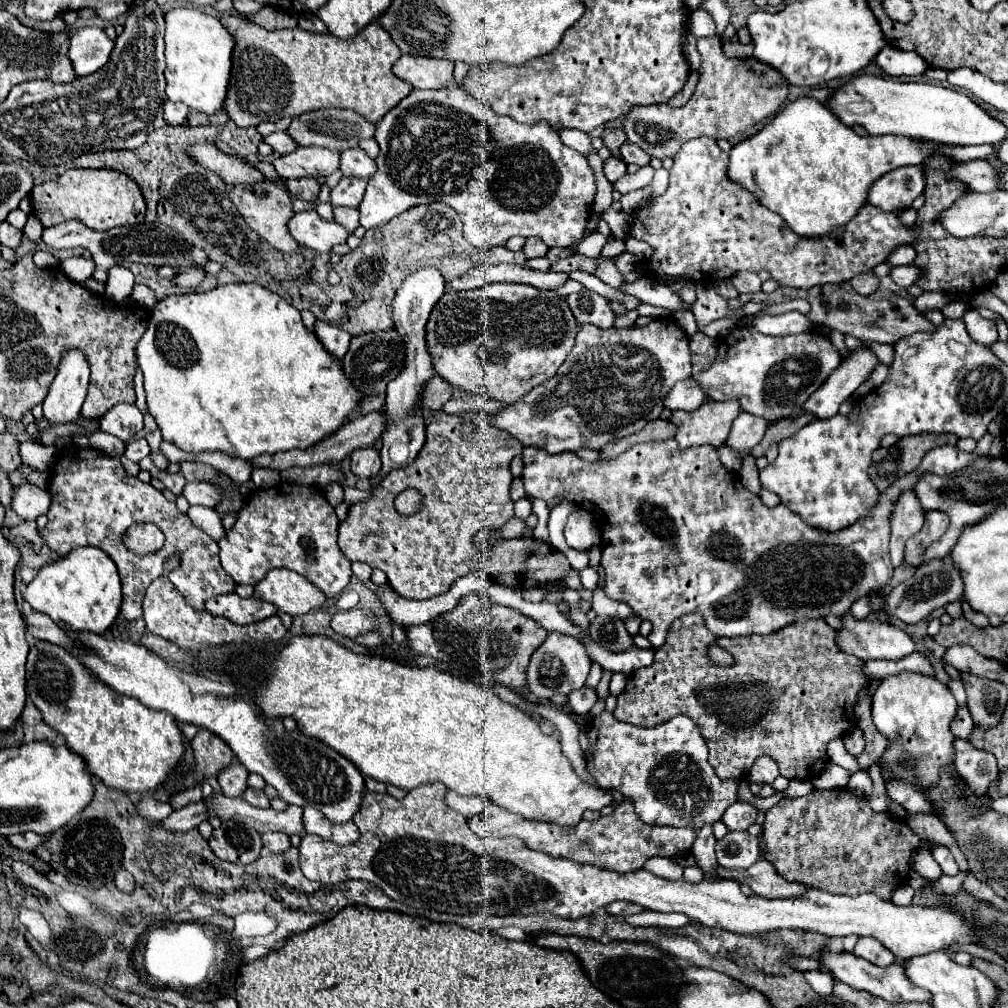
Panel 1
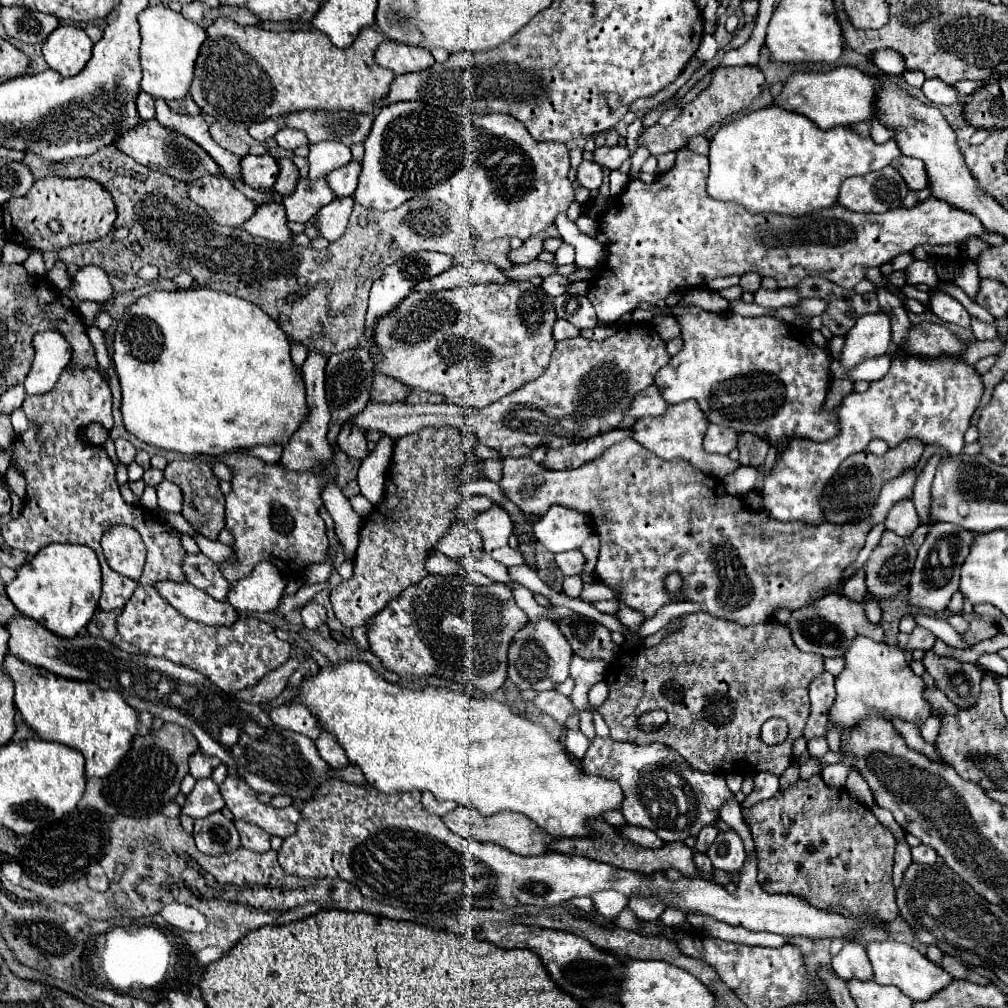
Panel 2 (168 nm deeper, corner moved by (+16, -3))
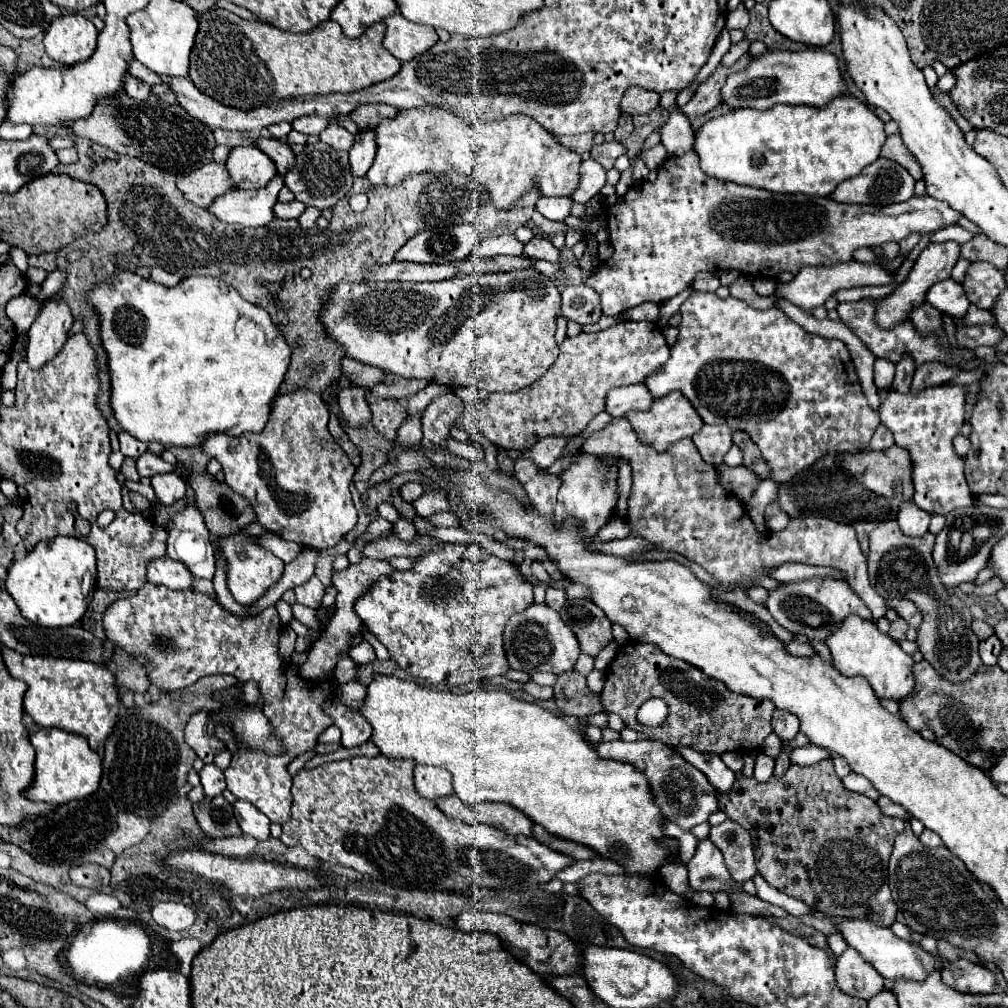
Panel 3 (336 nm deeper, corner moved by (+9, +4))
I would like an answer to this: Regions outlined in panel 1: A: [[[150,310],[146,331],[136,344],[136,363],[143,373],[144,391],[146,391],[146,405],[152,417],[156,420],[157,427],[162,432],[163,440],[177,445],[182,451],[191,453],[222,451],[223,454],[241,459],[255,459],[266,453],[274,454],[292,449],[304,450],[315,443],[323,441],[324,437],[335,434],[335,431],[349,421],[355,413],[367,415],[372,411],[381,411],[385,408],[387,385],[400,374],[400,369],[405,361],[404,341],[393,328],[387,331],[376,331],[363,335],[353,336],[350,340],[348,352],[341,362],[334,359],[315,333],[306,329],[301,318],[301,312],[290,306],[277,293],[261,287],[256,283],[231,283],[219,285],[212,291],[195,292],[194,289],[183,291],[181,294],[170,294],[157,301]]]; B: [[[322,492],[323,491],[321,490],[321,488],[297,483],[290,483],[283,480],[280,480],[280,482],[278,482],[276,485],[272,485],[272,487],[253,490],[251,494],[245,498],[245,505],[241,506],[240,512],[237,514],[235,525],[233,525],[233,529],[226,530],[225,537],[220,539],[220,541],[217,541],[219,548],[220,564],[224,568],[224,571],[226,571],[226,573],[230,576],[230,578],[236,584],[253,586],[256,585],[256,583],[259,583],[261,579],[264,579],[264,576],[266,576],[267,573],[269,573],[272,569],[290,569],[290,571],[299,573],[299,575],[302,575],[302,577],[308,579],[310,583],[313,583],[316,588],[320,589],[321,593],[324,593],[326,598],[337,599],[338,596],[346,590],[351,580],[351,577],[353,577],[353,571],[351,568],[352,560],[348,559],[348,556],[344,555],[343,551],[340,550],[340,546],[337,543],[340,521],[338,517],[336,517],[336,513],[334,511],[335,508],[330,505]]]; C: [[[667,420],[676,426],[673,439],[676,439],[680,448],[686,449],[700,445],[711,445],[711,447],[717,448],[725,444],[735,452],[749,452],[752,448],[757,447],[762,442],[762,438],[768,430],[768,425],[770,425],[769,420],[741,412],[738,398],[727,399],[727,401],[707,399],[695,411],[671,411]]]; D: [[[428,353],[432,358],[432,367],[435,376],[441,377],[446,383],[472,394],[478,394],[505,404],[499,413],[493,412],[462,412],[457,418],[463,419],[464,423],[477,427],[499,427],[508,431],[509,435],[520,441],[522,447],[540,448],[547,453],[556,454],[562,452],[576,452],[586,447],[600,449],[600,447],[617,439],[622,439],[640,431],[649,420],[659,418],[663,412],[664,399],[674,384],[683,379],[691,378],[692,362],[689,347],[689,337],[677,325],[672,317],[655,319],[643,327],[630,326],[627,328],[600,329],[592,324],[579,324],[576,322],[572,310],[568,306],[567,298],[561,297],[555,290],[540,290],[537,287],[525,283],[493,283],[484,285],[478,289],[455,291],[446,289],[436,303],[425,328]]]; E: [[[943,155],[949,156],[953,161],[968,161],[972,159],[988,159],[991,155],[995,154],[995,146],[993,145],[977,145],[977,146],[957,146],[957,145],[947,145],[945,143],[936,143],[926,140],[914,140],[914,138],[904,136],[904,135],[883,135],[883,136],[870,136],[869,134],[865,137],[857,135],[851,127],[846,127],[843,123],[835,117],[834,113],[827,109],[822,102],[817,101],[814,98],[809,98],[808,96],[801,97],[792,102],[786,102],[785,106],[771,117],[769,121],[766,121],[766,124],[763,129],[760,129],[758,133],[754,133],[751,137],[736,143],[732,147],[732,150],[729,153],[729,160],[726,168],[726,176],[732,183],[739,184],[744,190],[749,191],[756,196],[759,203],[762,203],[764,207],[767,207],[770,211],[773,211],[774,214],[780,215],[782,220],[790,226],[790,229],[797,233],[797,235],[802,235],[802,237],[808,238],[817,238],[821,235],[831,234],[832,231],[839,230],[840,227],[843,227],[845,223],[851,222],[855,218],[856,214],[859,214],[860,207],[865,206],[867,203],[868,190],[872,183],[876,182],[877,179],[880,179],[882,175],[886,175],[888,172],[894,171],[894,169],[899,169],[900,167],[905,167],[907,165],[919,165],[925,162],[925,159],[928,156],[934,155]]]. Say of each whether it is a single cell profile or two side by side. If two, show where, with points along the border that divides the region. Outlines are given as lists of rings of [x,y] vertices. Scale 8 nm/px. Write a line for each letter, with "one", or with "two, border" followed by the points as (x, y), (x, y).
A: two, border (341, 362), (340, 368), (345, 377), (360, 394), (357, 412)
B: one
C: two, border (741, 412), (731, 422), (724, 441), (725, 443)
D: two, border (580, 325), (575, 334), (572, 348), (551, 377), (505, 406)
E: one

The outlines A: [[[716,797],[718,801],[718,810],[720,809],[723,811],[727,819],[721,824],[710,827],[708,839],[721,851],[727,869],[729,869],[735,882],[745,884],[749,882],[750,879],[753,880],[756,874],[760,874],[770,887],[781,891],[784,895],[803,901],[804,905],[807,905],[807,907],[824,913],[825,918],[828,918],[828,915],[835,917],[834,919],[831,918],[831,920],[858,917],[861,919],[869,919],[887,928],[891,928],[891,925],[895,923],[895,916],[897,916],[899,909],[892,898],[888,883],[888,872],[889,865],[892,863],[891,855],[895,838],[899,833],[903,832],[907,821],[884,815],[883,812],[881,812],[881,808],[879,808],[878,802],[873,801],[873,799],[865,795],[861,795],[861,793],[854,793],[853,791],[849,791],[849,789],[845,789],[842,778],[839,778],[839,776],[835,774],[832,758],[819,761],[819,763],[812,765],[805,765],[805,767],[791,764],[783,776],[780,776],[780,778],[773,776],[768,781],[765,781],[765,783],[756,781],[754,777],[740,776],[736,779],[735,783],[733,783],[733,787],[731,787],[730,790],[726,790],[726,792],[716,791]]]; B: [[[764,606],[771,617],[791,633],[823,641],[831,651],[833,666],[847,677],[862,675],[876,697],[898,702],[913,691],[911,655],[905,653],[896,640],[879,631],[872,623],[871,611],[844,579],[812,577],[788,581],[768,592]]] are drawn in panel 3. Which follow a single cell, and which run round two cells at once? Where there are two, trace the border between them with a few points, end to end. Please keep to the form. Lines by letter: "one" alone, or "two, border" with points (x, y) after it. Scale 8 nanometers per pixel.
A: two, border (727, 818), (731, 818), (742, 826), (750, 836), (758, 873)
B: two, border (871, 620), (857, 614), (848, 614), (824, 642)

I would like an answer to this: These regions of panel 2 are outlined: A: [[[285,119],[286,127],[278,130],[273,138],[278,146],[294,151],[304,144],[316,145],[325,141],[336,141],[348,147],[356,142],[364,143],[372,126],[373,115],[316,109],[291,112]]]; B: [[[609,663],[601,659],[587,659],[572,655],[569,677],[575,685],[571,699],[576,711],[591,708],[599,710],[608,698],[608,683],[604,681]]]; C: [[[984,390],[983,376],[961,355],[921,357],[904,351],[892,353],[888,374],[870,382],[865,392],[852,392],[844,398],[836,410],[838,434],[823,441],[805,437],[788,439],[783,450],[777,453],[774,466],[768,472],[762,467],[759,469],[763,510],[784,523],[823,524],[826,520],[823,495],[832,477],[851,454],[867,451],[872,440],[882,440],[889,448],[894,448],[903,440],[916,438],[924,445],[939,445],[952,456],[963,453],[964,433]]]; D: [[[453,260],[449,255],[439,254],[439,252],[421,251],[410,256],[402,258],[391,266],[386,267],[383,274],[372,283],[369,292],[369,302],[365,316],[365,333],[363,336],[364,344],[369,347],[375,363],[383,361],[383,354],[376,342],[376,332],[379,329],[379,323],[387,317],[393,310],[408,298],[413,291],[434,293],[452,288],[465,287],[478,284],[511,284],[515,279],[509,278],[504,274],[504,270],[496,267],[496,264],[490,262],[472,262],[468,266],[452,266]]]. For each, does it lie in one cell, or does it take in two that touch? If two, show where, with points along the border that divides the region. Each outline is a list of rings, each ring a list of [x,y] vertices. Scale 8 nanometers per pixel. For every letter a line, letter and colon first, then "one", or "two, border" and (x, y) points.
A: two, border (286, 127), (299, 129), (308, 144)
B: two, border (603, 681), (596, 682), (587, 691), (587, 700), (592, 708)
C: one
D: two, border (452, 266), (423, 279), (414, 287), (415, 290)

